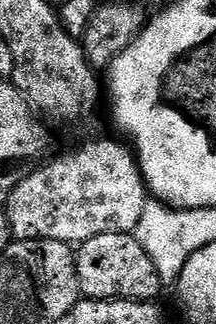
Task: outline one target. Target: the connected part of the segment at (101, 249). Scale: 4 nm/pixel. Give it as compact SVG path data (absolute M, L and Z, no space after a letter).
M105 233L85 241L75 256L75 268L79 278L79 290L89 299L132 299L138 303L158 300L164 283L153 265L149 253L141 249L134 234Z

